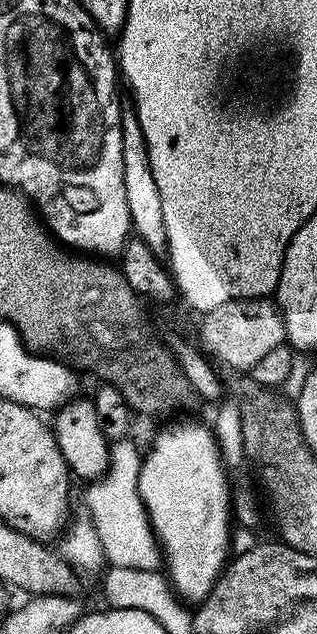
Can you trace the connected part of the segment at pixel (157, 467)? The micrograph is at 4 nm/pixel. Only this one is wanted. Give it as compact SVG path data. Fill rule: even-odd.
M207 423L172 424L157 434L152 449L143 457L140 476L137 478L141 502L148 512L149 522L159 541L166 568L168 564L166 576L171 581L172 591L181 601L192 606L199 605L212 595L212 588L230 560L228 543L232 540L234 496L231 491L228 493L228 476L224 472L228 473L226 465L221 460L213 429Z

